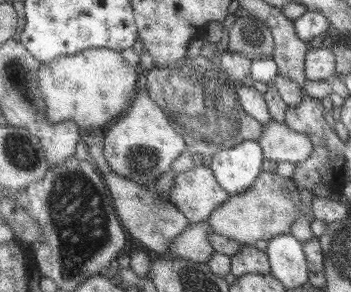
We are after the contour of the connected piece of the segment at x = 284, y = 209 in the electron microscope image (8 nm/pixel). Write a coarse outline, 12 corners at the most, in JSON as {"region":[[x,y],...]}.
{"region":[[260,173],[206,222],[255,245],[290,235],[308,207],[292,178]]}

